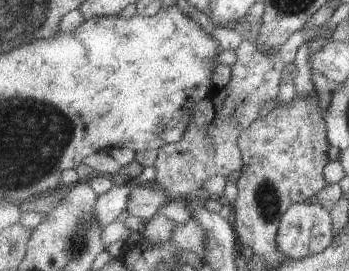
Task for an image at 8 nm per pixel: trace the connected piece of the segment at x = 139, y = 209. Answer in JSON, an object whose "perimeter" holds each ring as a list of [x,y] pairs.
{"perimeter":[[[141,184],[133,189],[127,206],[127,214],[139,216],[148,222],[169,201],[170,198],[164,189],[156,185],[144,188]]]}

